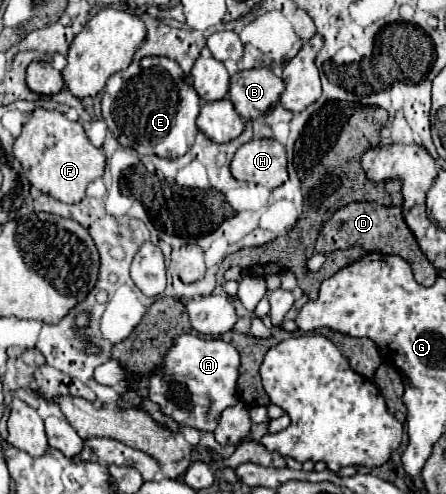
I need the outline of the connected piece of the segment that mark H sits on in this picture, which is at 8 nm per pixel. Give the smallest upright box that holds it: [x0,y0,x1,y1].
[230,139,288,189]

